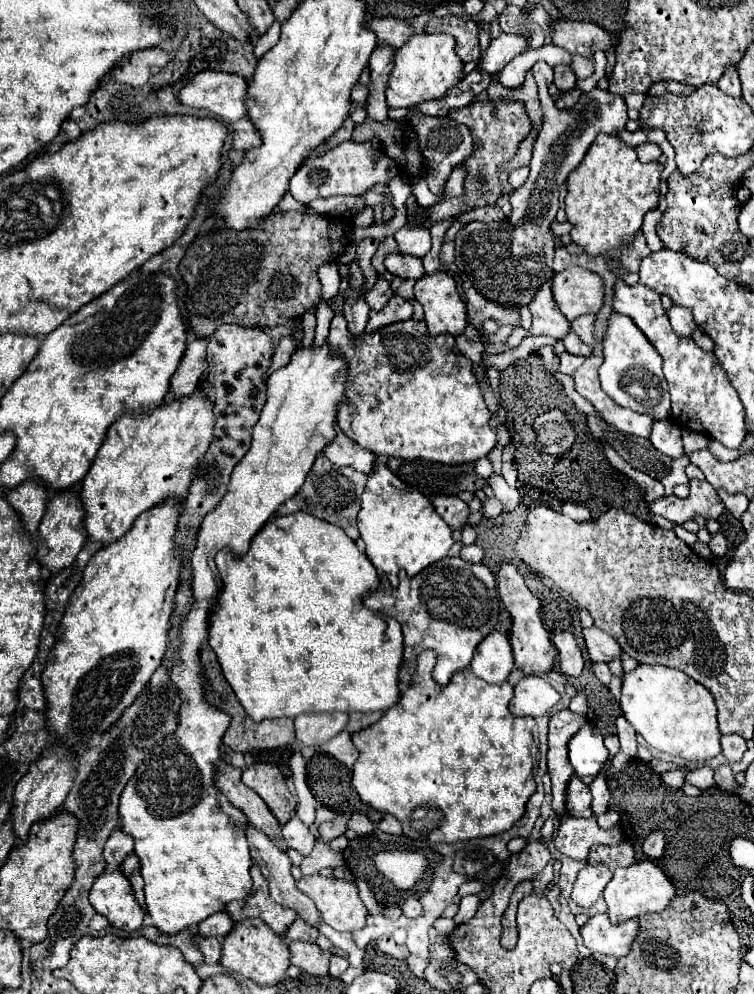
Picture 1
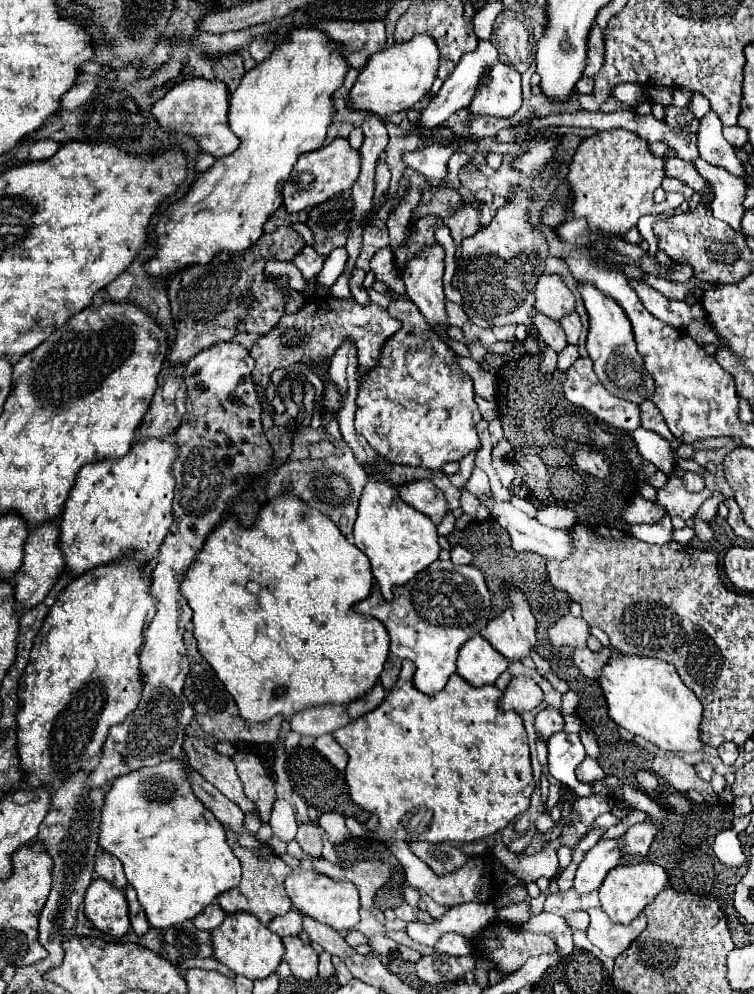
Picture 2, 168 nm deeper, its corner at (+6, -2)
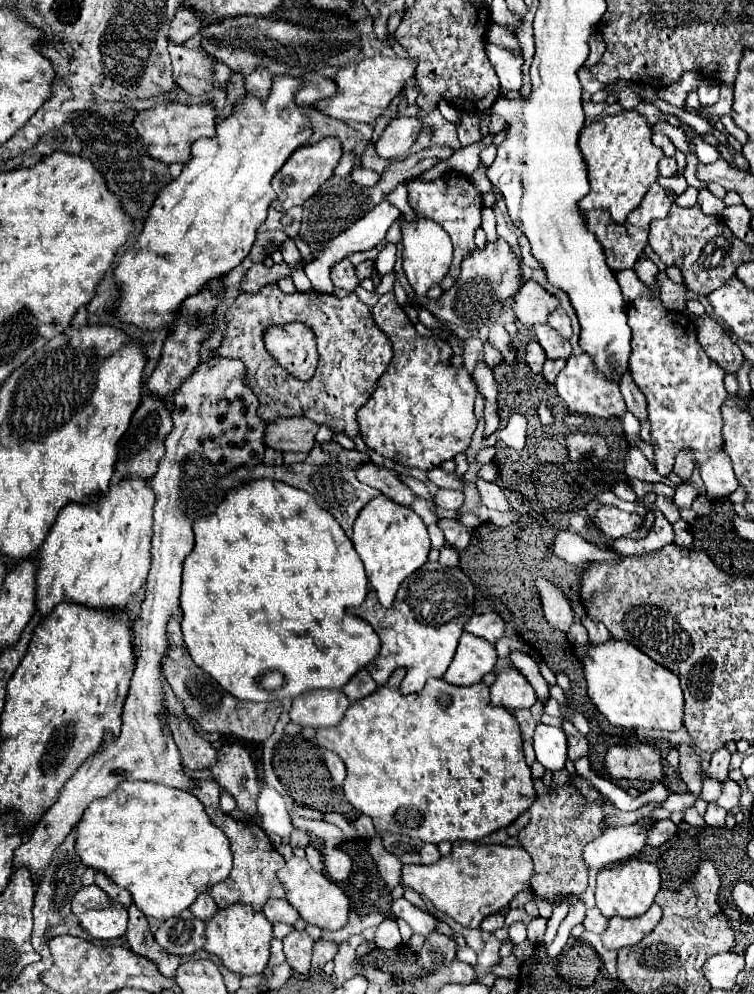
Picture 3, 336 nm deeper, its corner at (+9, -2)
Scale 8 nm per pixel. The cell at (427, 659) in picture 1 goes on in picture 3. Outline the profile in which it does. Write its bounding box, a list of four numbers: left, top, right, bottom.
[315,668,537,844]

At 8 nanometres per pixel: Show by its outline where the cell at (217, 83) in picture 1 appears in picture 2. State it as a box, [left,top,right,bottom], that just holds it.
[152,78,240,158]

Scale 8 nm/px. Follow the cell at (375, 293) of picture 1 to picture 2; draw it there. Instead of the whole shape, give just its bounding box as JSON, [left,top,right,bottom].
[350,270,370,306]

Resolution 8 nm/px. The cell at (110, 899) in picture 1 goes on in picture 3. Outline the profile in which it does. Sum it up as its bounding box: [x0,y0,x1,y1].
[71,886,127,940]

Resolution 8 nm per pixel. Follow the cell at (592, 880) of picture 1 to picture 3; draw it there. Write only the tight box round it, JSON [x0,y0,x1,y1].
[583,820,655,870]

